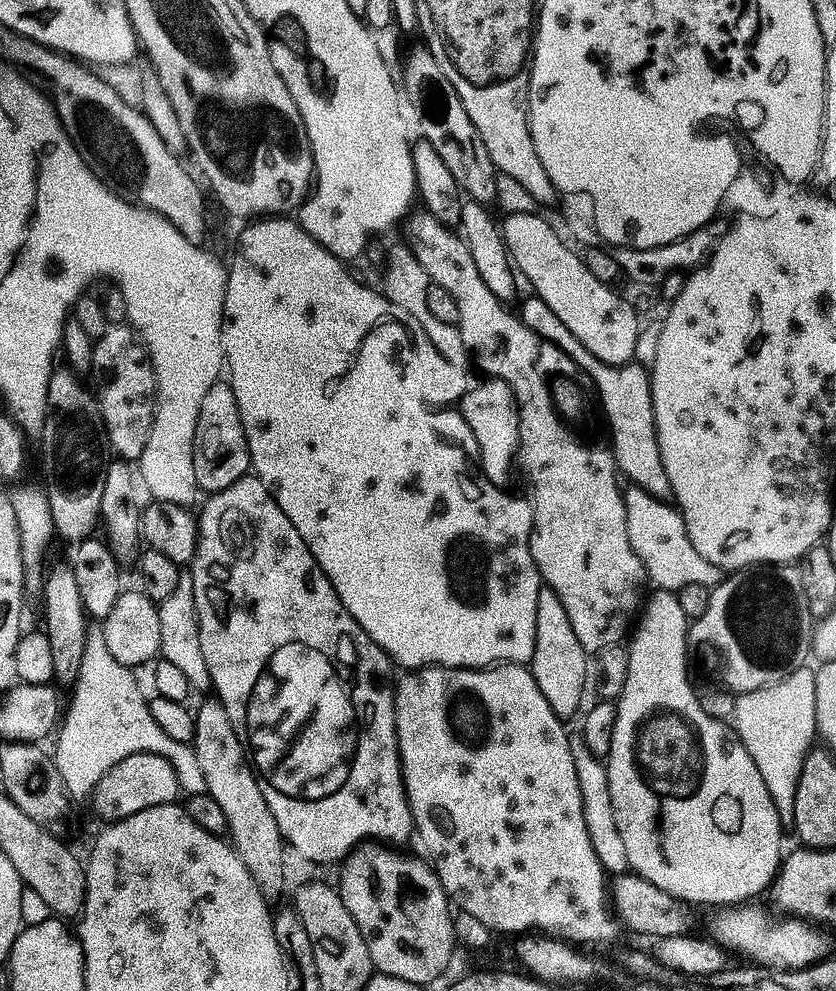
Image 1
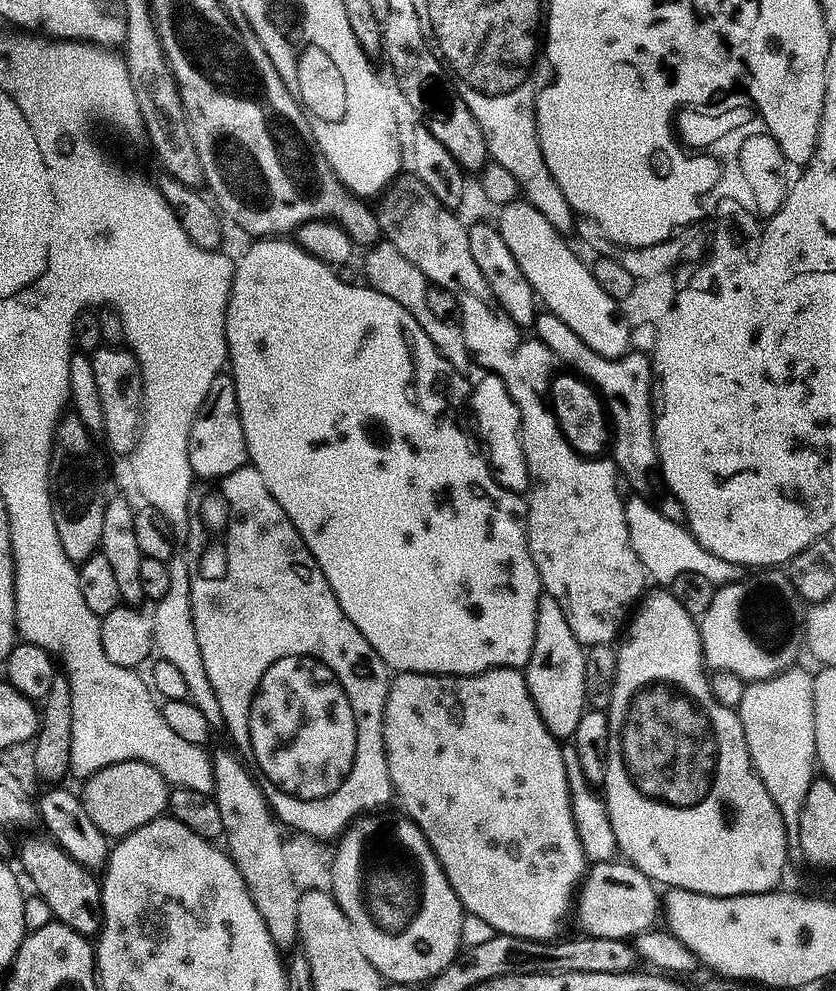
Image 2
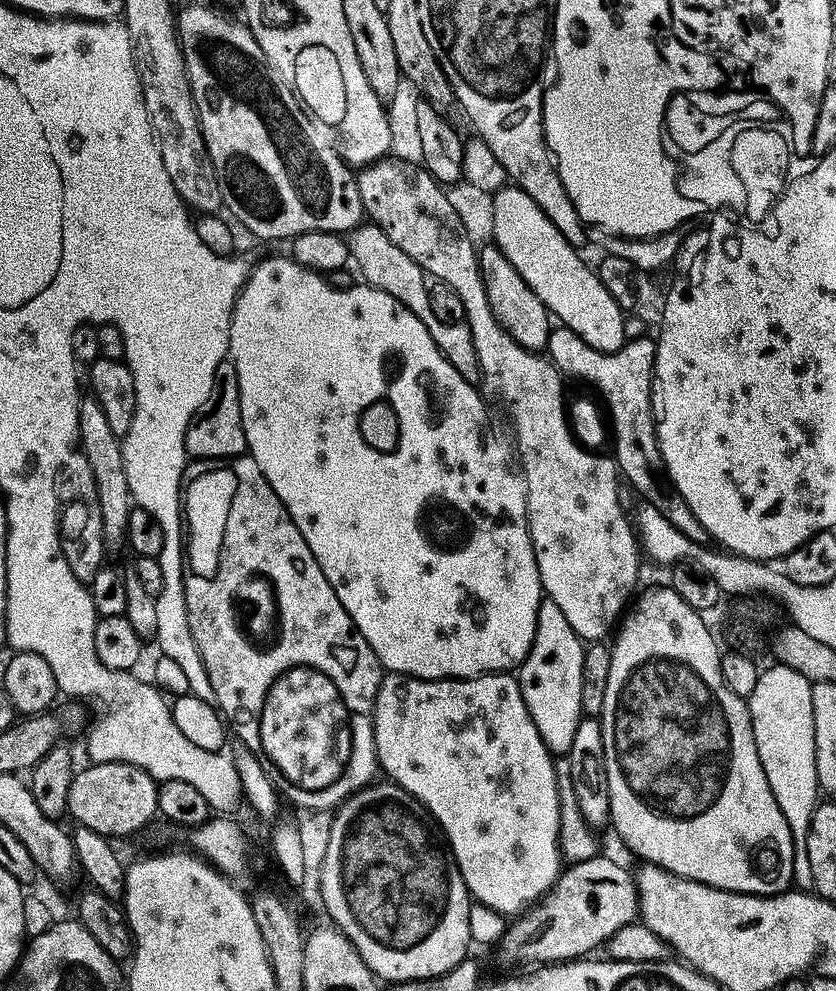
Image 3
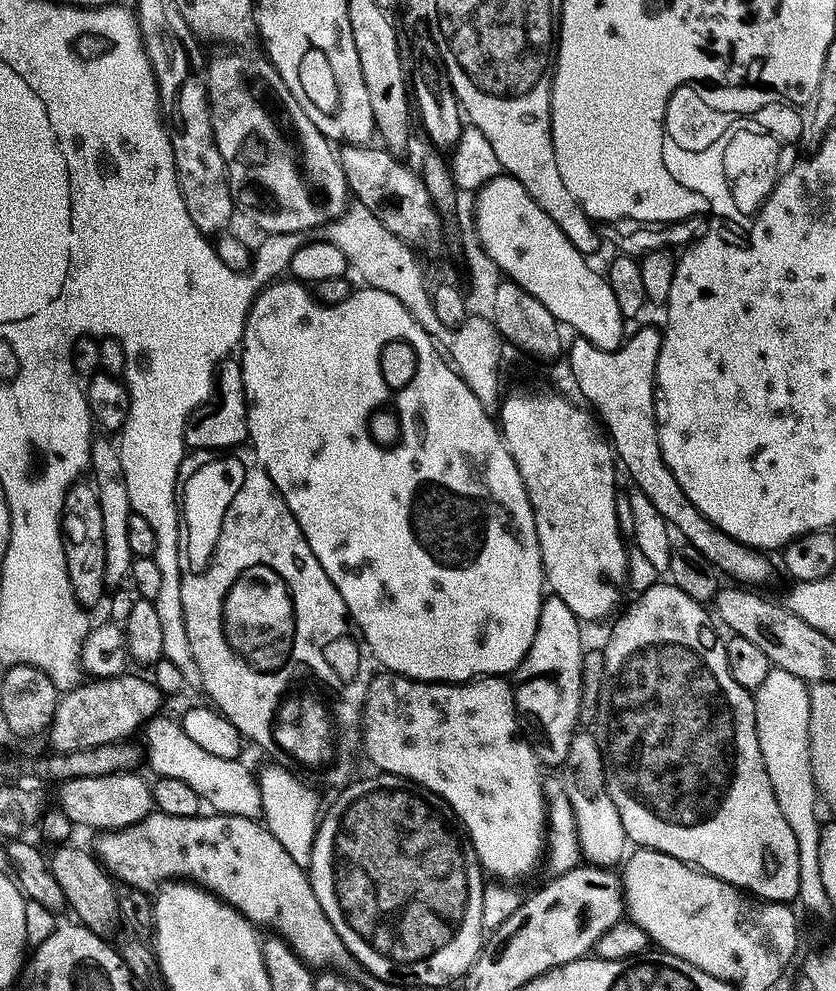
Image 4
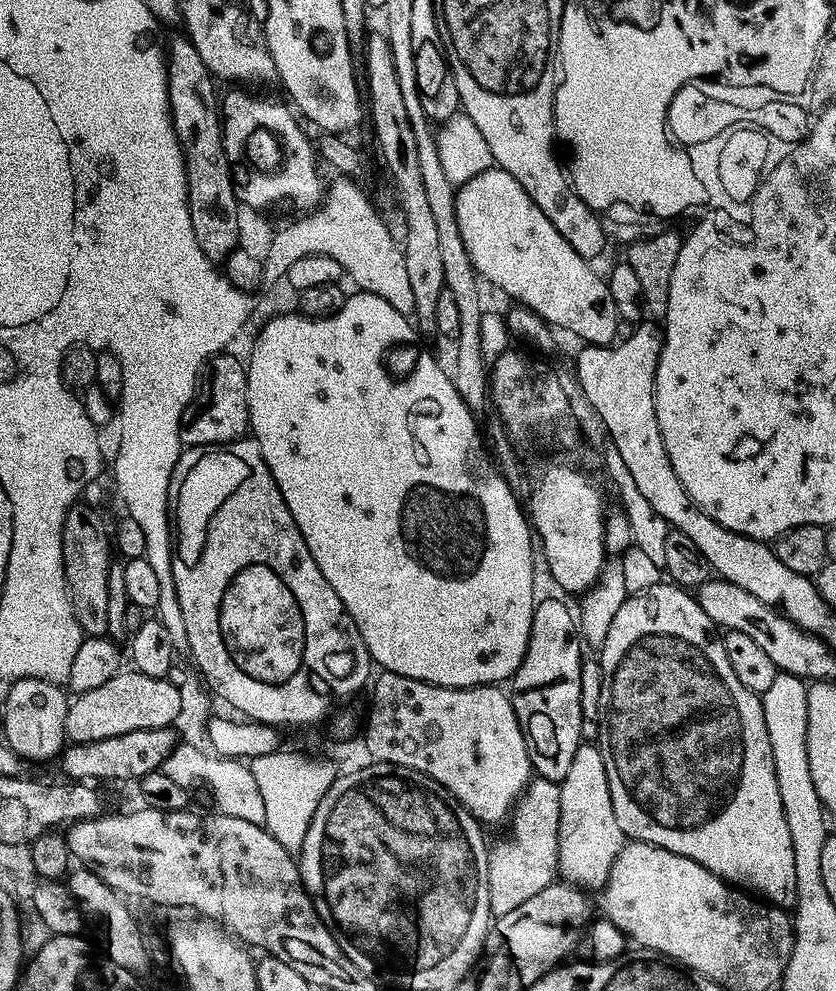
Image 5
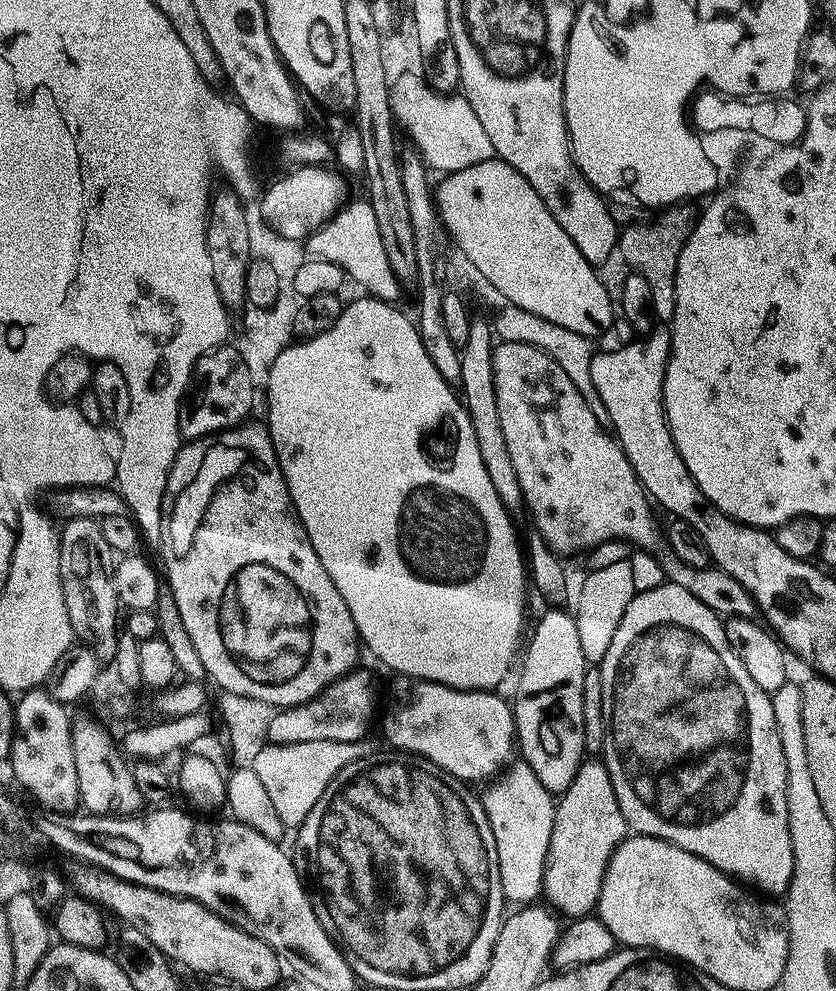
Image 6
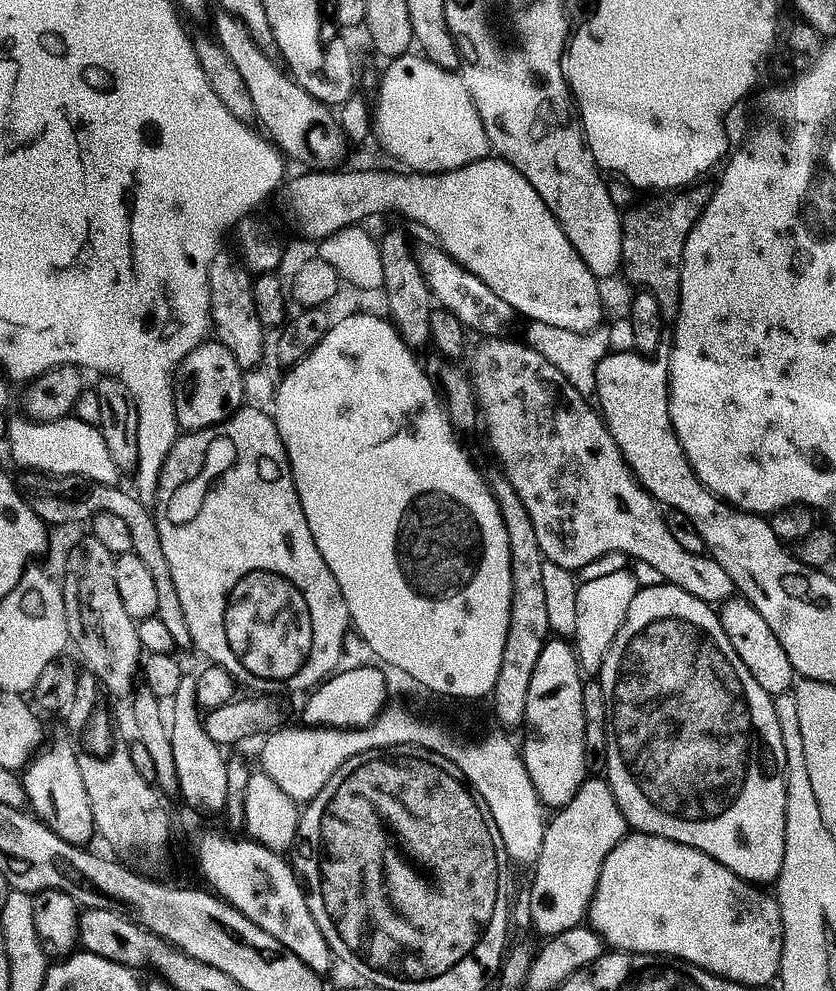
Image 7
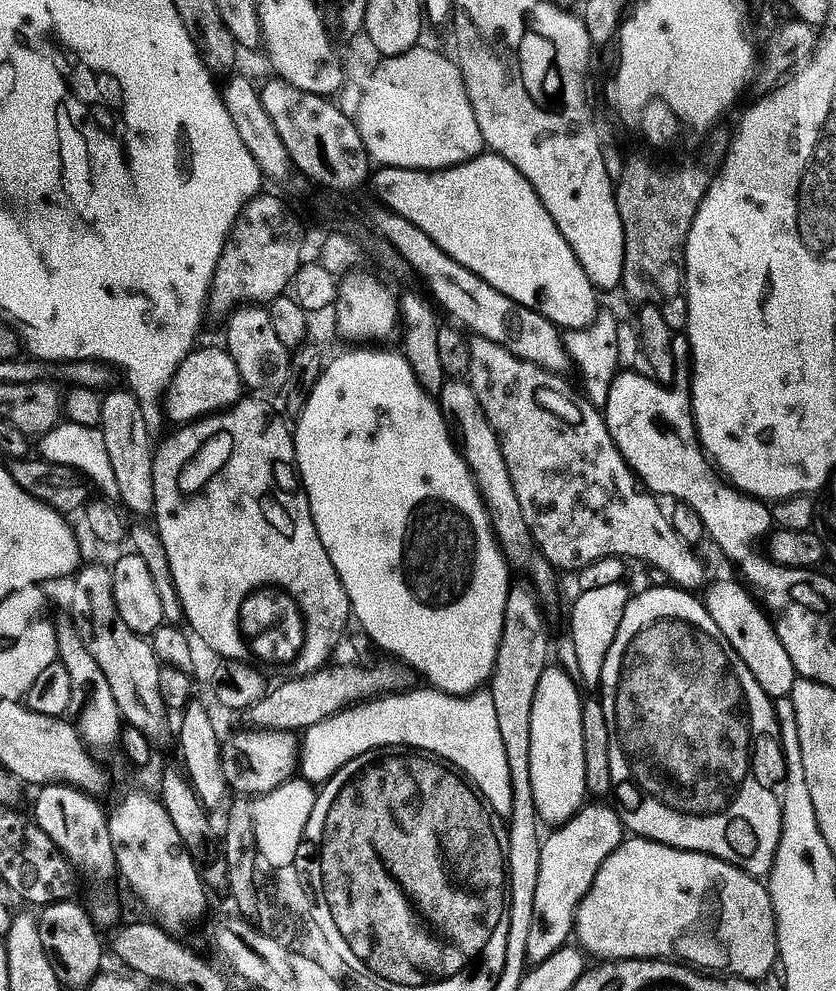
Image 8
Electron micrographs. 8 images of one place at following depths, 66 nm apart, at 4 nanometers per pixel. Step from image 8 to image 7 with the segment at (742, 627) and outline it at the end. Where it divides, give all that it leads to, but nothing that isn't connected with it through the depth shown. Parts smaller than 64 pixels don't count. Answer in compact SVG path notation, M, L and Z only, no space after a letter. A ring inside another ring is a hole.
M743 598L729 600L719 609L718 615L726 630L726 638L730 638L730 646L738 650L738 658L746 662L746 670L754 674L754 682L758 682L758 686L762 686L762 690L773 698L789 695L797 674L786 650L782 650L782 642L774 638L774 630L770 630L766 618L762 618L762 614L758 614L758 610L754 610L754 606Z

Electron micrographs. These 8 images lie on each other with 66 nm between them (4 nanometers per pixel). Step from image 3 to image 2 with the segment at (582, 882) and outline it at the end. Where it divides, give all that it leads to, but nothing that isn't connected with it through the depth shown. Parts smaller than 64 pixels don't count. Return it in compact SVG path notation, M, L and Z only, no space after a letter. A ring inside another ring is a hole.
M609 862L596 864L587 873L582 887L578 892L578 912L580 908L580 924L584 932L594 938L614 938L615 940L631 941L644 932L653 931L657 927L656 919L662 916L662 896L659 896L657 885L649 880L644 873L639 872L627 862Z

